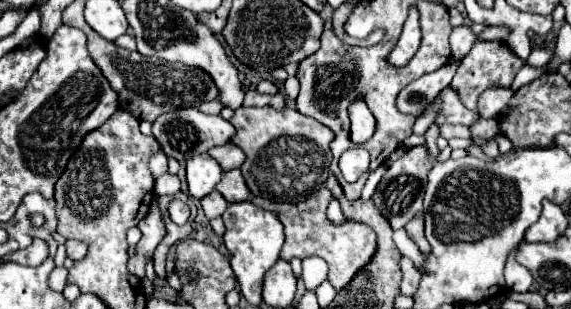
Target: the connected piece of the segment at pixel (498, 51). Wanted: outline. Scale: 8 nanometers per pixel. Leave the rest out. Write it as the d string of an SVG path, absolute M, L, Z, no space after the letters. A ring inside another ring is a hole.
M476 40L476 44L472 46L472 50L460 60L458 72L452 80L452 88L456 88L464 100L468 102L478 102L478 96L492 88L492 86L510 86L516 72L520 70L520 66L524 64L524 60L520 60L506 42L484 42L484 40Z

